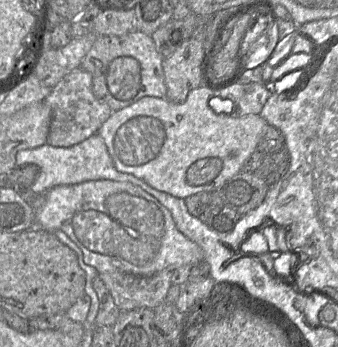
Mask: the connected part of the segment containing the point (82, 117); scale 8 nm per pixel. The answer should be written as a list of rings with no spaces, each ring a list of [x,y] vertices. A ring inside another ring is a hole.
[[[76,68],[65,75],[51,89],[44,102],[51,109],[51,123],[46,143],[54,147],[71,147],[98,133],[113,112],[105,102],[95,97],[91,74],[82,68]]]

